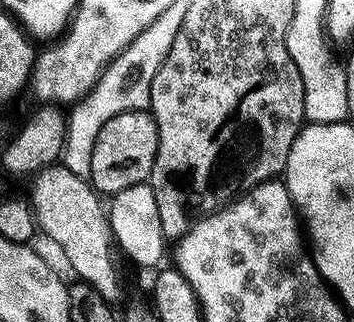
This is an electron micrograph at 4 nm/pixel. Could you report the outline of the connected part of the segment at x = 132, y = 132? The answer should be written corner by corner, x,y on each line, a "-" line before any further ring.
152,112
121,114
111,119
103,127
94,145
90,171
93,188
101,195
116,195
136,185
145,185
152,178
160,146
157,120
153,118

